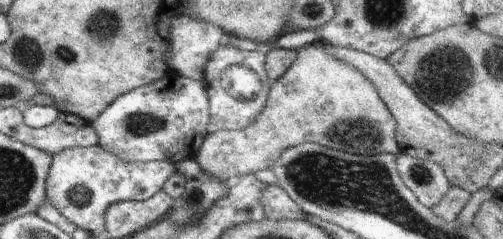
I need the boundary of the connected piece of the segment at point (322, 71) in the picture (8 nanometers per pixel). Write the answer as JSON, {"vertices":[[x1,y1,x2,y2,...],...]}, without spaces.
{"vertices":[[307,44,297,50,297,58,288,71,271,82,266,107,255,124,241,130,222,129,208,133,195,157,204,173,219,180,234,181,244,174,270,168,288,148,308,141,361,156,378,153,396,156,400,152,395,138,396,120,379,96,376,86,353,65,331,56,322,44]]}

